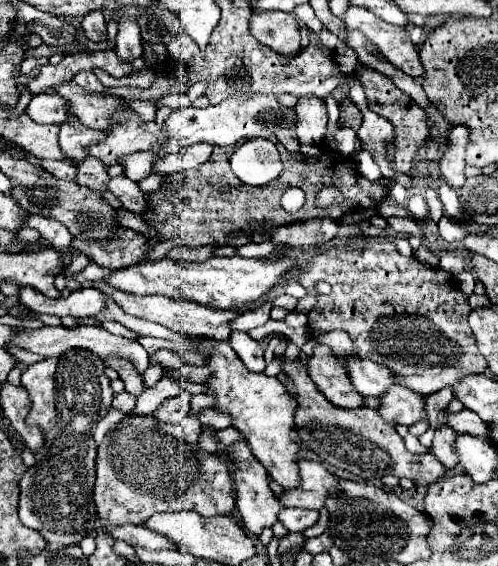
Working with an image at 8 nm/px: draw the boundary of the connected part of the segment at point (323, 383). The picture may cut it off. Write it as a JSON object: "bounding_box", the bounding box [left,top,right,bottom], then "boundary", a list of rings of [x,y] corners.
{"bounding_box":[308,345,366,409],"boundary":[[[326,345],[314,349],[314,357],[308,363],[308,375],[332,405],[340,409],[366,407],[364,397],[354,389],[354,385],[350,385],[350,375],[342,365],[338,365],[338,361],[334,361],[334,353],[330,353]]]}

